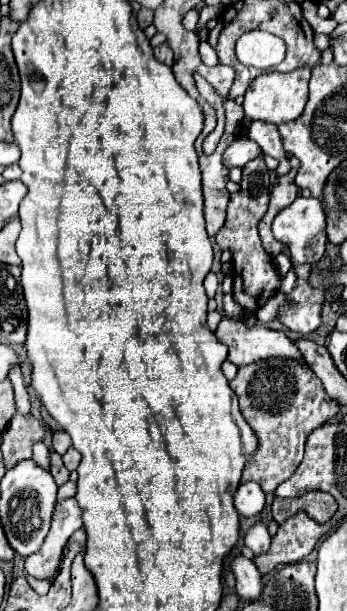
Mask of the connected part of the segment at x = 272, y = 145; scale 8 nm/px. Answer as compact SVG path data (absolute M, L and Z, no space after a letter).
M252 121L247 129L249 137L258 143L262 152L279 160L278 175L287 174L291 167L285 156L277 126L268 122Z

